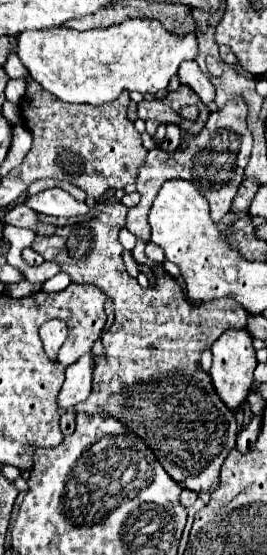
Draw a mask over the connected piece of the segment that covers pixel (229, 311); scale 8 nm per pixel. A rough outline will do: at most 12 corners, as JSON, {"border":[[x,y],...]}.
{"border":[[127,208],[37,236],[35,252],[115,306],[75,412],[109,414],[179,486],[209,492],[237,418],[203,346],[245,328],[125,270]]}

